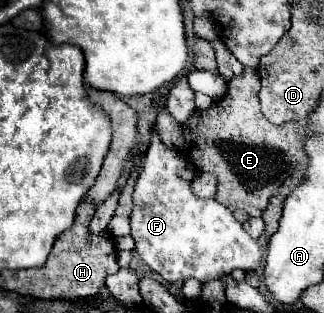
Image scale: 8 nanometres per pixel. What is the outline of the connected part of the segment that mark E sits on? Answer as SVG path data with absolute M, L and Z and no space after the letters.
M245 68L241 76L233 78L227 84L225 98L221 98L219 102L213 102L211 108L207 108L203 112L193 112L191 118L183 124L183 138L185 138L183 156L187 160L191 160L199 172L211 172L217 178L219 194L215 196L215 200L221 202L223 206L227 206L229 210L241 208L241 210L249 212L249 216L255 216L255 218L263 214L269 198L279 188L281 180L291 176L293 166L299 166L301 174L303 174L303 162L305 162L303 140L301 140L303 132L299 130L299 126L295 122L281 124L281 126L267 122L259 108L259 98L257 98L259 88L261 88L261 82L257 78L257 72Z

